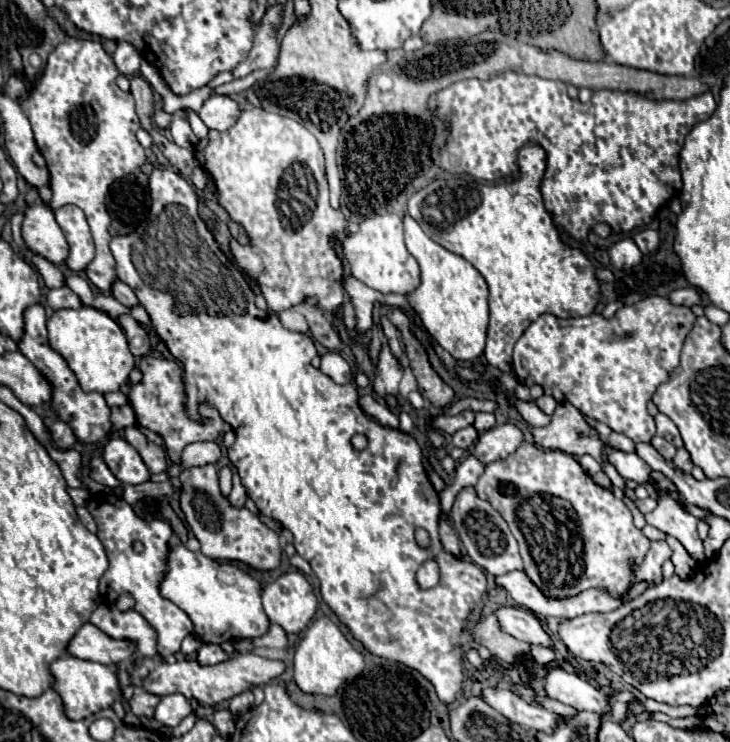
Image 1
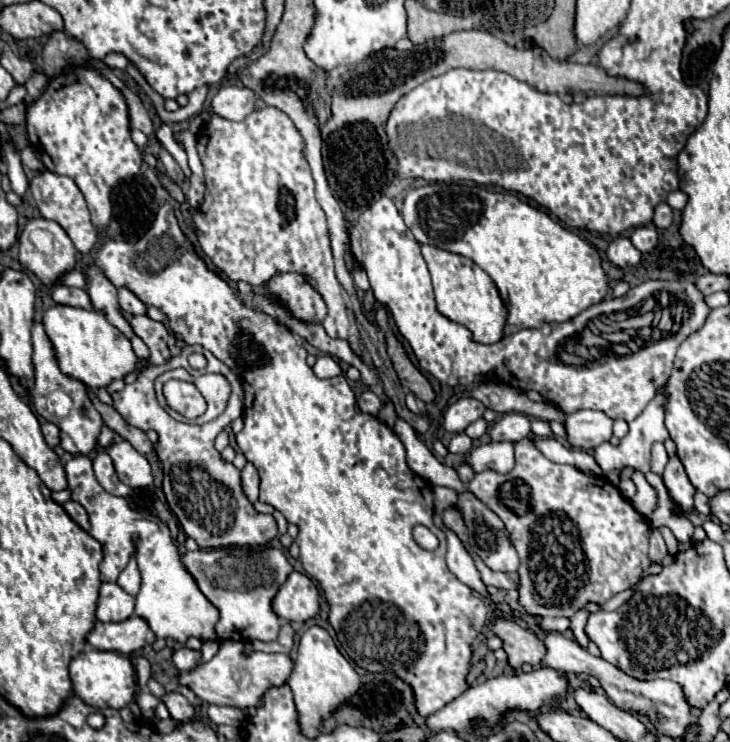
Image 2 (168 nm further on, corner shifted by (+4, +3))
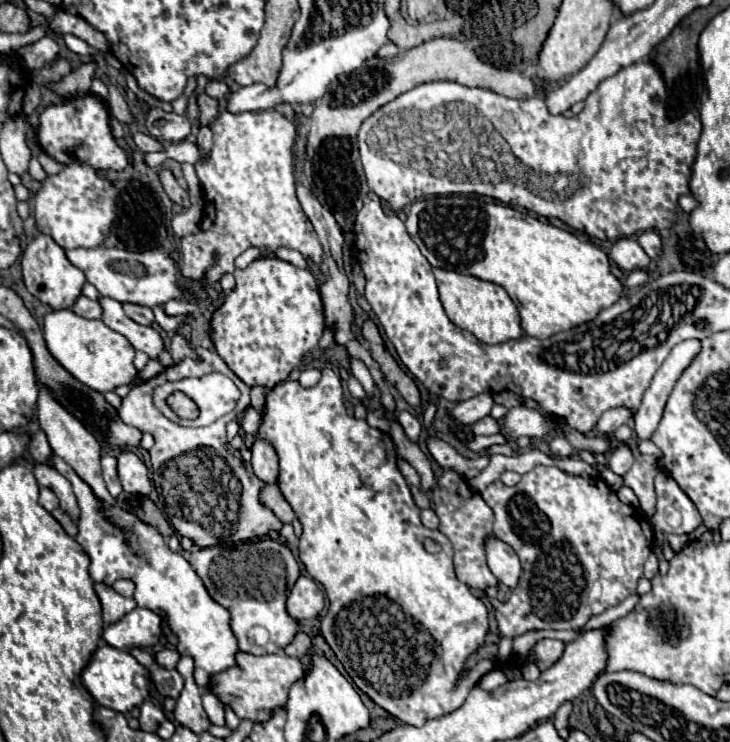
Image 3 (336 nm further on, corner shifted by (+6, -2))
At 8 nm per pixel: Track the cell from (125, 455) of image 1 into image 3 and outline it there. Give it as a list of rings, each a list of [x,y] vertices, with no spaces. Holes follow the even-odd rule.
[[[125,450],[117,456],[117,472],[119,472],[119,480],[125,492],[147,496],[153,490],[149,482],[147,466],[133,452]]]

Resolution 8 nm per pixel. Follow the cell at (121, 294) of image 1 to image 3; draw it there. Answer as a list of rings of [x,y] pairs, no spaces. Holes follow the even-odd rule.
[[[123,304],[123,310],[137,324],[153,324],[153,310],[151,308],[145,308],[139,304]]]

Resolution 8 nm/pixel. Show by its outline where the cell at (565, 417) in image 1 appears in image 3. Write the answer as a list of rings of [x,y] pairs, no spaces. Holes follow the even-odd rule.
[[[613,408],[613,410],[605,412],[605,414],[601,414],[599,422],[595,424],[595,434],[611,436],[627,420],[629,420],[629,412],[625,412],[625,408]]]

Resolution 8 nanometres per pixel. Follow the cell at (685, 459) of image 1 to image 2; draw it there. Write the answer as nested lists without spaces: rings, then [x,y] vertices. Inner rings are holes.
[[[671,457],[665,471],[663,471],[663,483],[667,491],[671,491],[671,499],[675,499],[675,507],[679,511],[687,511],[687,515],[693,511],[693,495],[695,487],[687,479],[687,473],[677,457]]]

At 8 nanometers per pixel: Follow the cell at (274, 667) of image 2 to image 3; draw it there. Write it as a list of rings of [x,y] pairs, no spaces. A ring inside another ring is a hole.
[[[237,652],[235,666],[231,666],[219,674],[213,674],[209,680],[209,686],[205,690],[215,694],[221,700],[221,704],[233,708],[233,712],[239,718],[265,722],[277,708],[285,706],[291,684],[295,680],[299,680],[303,674],[305,674],[305,670],[303,670],[303,664],[299,662],[299,658],[291,658],[285,654],[253,656],[247,652]]]

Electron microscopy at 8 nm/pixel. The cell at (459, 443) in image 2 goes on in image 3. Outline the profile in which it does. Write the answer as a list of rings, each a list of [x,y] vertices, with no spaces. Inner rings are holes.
[[[493,434],[493,436],[471,436],[471,440],[465,442],[465,446],[467,446],[467,450],[479,454],[481,450],[489,448],[491,444],[505,444],[505,442],[507,442],[507,440],[505,440],[505,436],[501,436],[501,434]]]

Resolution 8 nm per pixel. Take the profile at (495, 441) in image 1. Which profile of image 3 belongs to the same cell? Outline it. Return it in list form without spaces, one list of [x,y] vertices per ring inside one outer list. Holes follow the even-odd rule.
[[[515,406],[511,408],[501,424],[501,434],[507,440],[517,440],[521,436],[529,436],[529,438],[541,438],[549,432],[553,432],[555,428],[547,422],[547,418],[533,408],[525,408],[525,406]]]

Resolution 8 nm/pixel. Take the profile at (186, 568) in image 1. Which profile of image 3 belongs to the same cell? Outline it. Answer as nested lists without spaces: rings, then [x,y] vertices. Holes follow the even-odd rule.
[[[271,538],[259,542],[243,542],[239,546],[213,546],[193,550],[189,564],[203,580],[209,596],[229,610],[231,630],[239,642],[239,650],[251,654],[281,654],[293,640],[297,622],[285,612],[289,586],[299,578],[299,564],[291,550]],[[265,630],[267,640],[259,642],[255,632]]]

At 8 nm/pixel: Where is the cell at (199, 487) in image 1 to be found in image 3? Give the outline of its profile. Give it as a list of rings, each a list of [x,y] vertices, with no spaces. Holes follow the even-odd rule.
[[[197,348],[197,354],[201,362],[195,362],[191,358],[183,358],[179,364],[173,364],[165,368],[159,376],[131,388],[131,392],[123,398],[119,412],[119,418],[139,428],[141,432],[149,432],[155,438],[155,446],[149,450],[151,464],[153,464],[153,482],[155,488],[161,488],[161,496],[165,502],[165,512],[173,524],[173,528],[193,540],[199,548],[207,546],[223,546],[223,544],[237,544],[247,540],[257,540],[261,536],[267,536],[271,530],[281,530],[279,518],[265,508],[259,502],[259,490],[265,486],[249,468],[241,462],[237,452],[229,452],[229,444],[225,438],[225,426],[233,418],[237,418],[247,408],[247,392],[251,388],[243,384],[229,366],[219,358],[217,352],[211,352],[207,348]],[[209,372],[221,372],[229,376],[235,386],[241,390],[241,398],[237,402],[237,408],[217,422],[205,426],[205,428],[183,428],[179,424],[173,424],[167,420],[151,400],[153,388],[159,384],[165,384],[167,380],[181,380],[187,376],[203,376]]]

